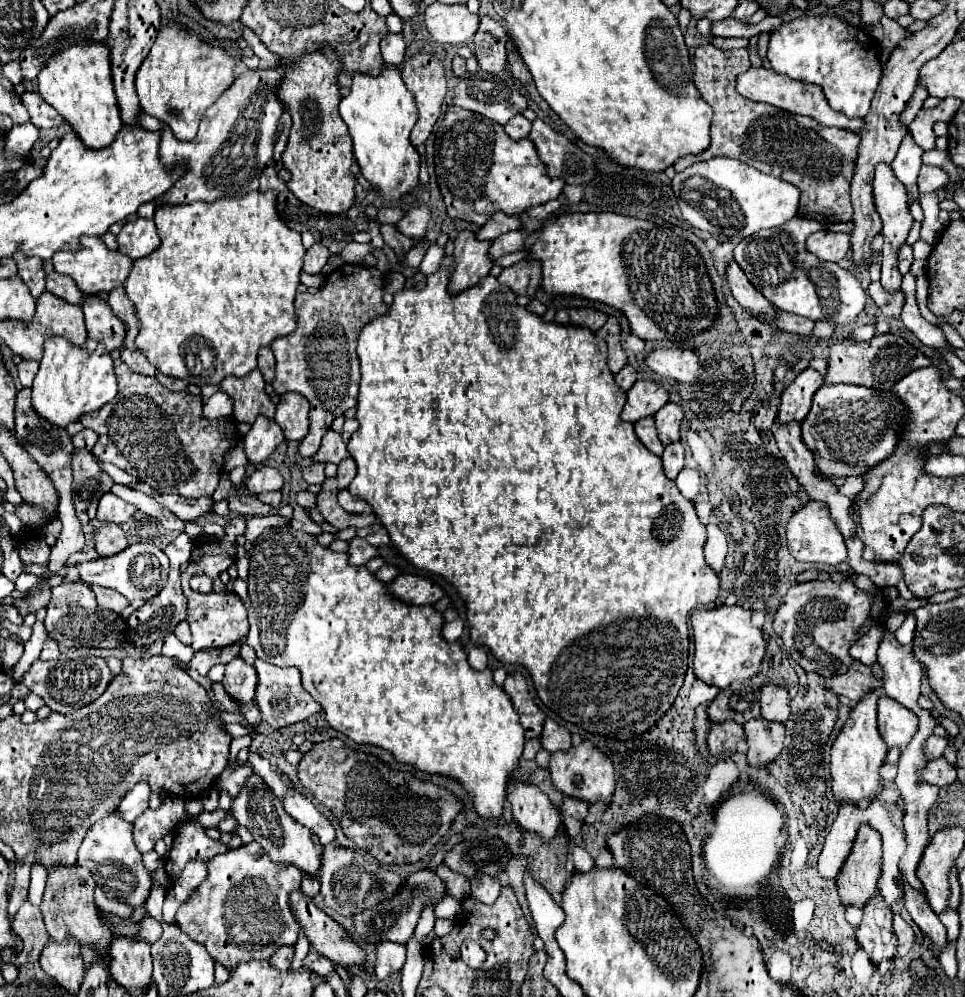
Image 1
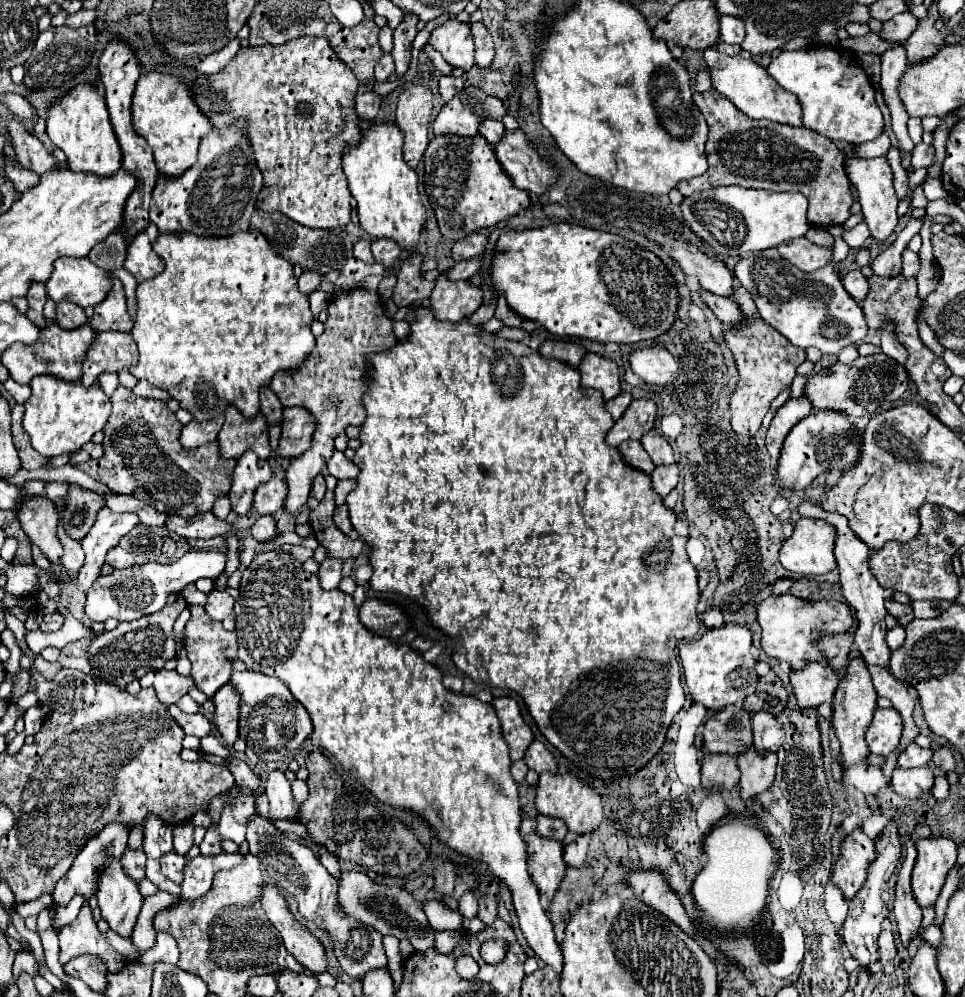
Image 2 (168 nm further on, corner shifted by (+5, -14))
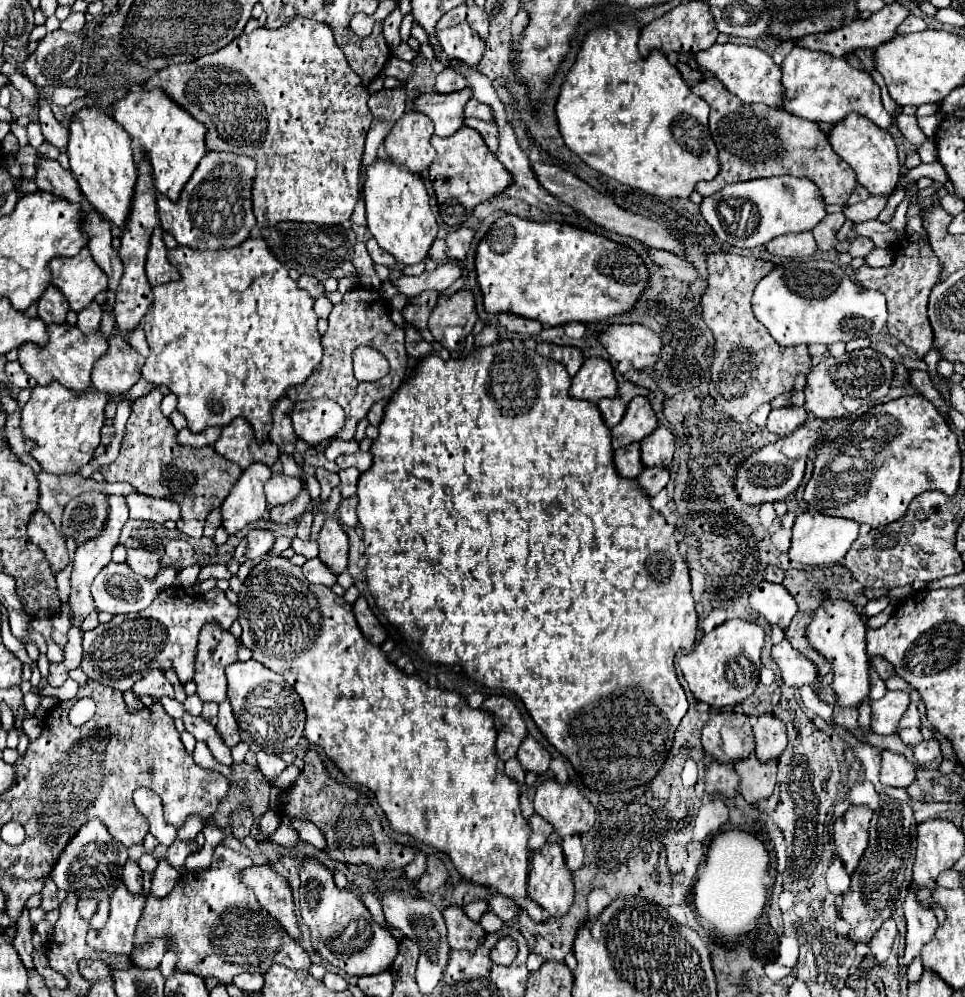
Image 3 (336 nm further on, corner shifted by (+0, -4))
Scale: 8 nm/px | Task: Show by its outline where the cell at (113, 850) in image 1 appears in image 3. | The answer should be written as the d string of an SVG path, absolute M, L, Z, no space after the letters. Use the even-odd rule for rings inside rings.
M117 883L111 893L111 913L109 921L101 931L89 931L87 943L97 951L125 953L133 949L133 933L145 905L145 893L133 895L125 883Z

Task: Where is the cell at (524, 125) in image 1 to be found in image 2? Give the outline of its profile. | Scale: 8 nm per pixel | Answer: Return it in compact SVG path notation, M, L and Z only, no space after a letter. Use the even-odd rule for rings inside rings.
M484 119L484 123L480 123L480 135L486 137L488 143L496 143L504 135L502 121L498 121L498 119Z

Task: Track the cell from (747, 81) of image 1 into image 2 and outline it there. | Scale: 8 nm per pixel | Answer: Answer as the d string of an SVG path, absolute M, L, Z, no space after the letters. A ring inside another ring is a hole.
M714 47L704 51L704 61L706 61L706 67L712 77L712 87L716 91L720 91L722 95L726 95L750 119L770 119L770 121L786 123L786 125L794 125L794 127L802 125L800 103L798 103L796 95L792 95L792 93L788 95L788 91L784 91L768 75L768 71L762 65L754 63L752 59L746 59L744 55L724 55L724 53L716 51Z

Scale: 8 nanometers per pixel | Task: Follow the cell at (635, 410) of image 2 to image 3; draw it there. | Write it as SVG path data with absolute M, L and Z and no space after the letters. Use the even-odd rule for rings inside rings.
M633 397L619 425L611 429L613 447L625 447L633 441L641 441L645 435L653 433L657 427L657 415L647 397Z

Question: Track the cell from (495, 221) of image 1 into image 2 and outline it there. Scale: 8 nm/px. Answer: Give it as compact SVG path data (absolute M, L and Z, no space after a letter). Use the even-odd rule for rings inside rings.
M472 233L472 235L454 243L452 259L458 263L458 261L464 261L464 259L478 257L484 251L484 245L486 245L486 235L484 233Z

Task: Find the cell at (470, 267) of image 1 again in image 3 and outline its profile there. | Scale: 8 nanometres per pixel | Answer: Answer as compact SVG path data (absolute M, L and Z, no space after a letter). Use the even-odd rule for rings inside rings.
M469 289L457 291L451 297L439 297L437 305L429 317L429 331L439 341L445 345L445 329L451 325L459 325L463 333L467 335L477 321L477 311L475 311L475 297Z

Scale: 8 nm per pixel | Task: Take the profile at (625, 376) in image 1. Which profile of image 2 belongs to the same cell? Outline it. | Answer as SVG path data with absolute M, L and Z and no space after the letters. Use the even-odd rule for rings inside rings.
M620 393L616 399L610 399L610 401L606 401L606 411L612 415L612 419L614 421L618 421L620 417L622 417L622 413L626 411L626 407L630 405L630 401L632 401L632 395L630 393Z

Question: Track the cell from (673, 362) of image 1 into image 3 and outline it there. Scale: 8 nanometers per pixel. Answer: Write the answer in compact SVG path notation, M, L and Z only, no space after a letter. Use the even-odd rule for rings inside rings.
M611 325L603 329L599 341L607 347L611 359L631 361L635 369L653 367L665 349L661 337L643 325Z

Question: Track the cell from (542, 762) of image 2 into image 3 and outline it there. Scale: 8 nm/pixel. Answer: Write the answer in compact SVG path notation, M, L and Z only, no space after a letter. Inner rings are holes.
M525 737L525 741L523 741L521 747L519 747L517 759L521 761L521 765L523 765L527 771L545 773L545 771L549 769L551 755L549 755L549 751L547 751L541 743L537 743L533 737Z

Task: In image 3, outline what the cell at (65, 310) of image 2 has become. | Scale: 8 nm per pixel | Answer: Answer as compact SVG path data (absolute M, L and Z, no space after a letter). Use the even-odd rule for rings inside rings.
M91 301L89 307L85 307L85 309L81 309L81 311L77 313L77 327L79 327L85 335L89 335L89 333L97 331L99 321L101 321L101 315L103 315L101 305L99 305L97 301Z

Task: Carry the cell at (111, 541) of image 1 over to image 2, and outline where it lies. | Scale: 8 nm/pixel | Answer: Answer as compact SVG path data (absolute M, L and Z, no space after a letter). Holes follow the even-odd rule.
M114 547L106 555L106 563L110 563L114 569L124 569L124 567L134 567L136 559L128 551L124 551L120 547Z

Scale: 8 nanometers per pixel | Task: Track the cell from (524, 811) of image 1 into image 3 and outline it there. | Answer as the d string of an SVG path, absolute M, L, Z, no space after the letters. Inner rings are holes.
M545 843L533 855L533 867L527 881L529 897L545 911L559 917L573 905L573 875L565 865L559 843Z

